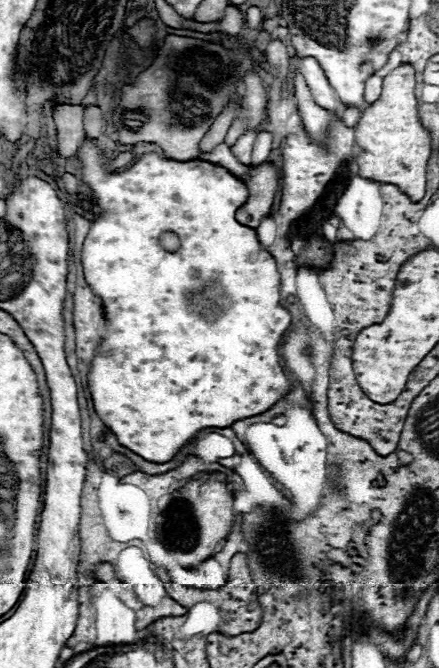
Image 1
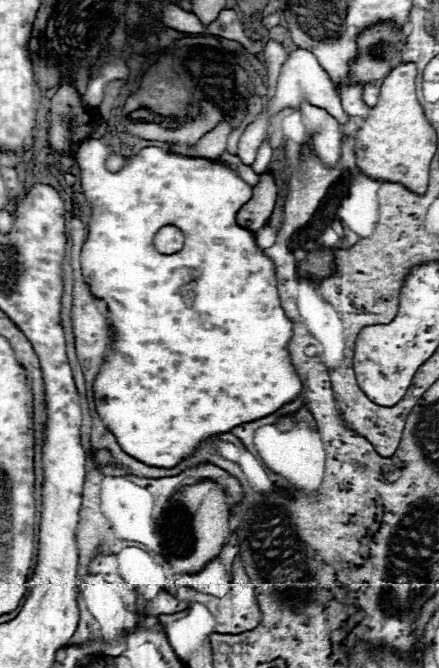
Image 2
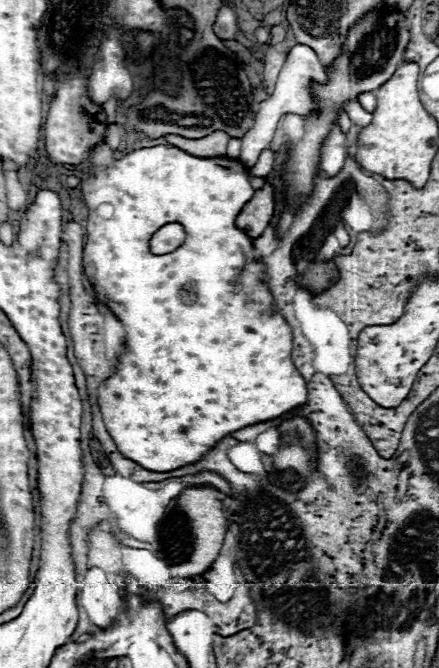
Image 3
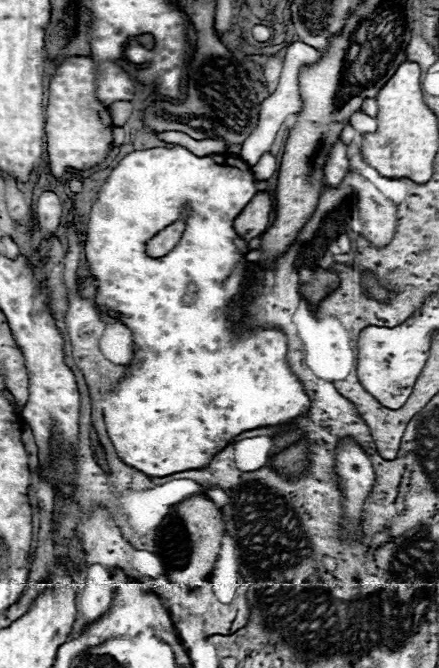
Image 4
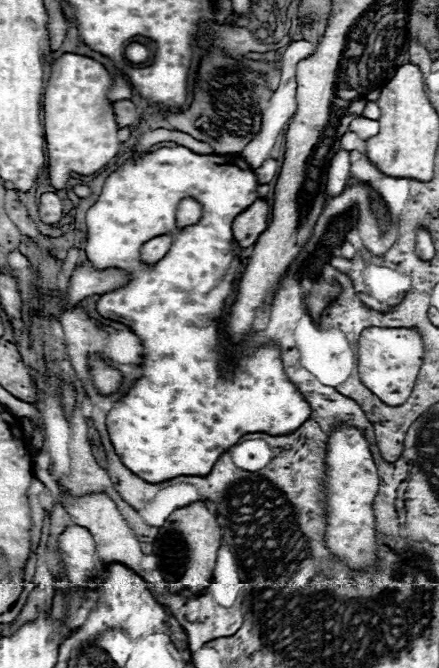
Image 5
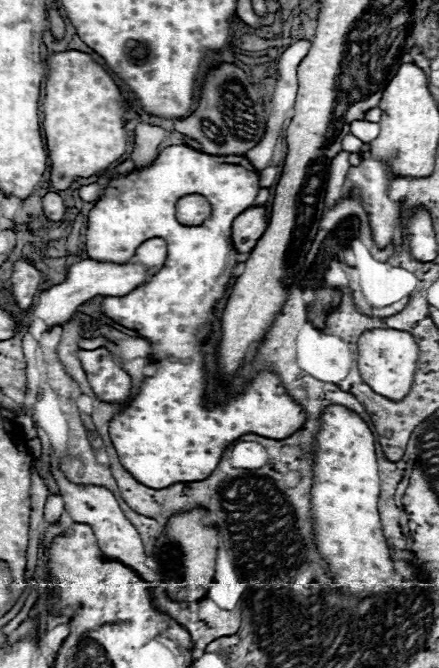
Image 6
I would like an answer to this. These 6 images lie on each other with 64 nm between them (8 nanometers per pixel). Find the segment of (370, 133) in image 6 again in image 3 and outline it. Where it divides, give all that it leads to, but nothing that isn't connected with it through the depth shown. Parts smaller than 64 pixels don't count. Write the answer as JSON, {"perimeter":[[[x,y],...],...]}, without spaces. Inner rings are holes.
{"perimeter":[[[350,102],[350,104],[346,106],[346,114],[350,116],[352,124],[356,124],[356,126],[360,126],[360,128],[366,128],[366,126],[372,124],[372,114],[366,112],[358,102]]]}

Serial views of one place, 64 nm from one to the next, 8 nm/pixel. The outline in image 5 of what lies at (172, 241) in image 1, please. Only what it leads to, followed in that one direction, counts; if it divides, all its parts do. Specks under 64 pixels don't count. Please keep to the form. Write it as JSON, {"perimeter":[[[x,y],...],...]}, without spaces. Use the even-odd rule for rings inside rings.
{"perimeter":[[[184,198],[178,205],[176,224],[180,228],[182,226],[192,225],[200,220],[200,216],[202,216],[202,204],[198,204],[198,200],[194,200],[194,198]],[[156,236],[156,238],[148,240],[140,248],[140,260],[144,264],[156,264],[156,262],[160,262],[166,256],[170,244],[172,244],[172,238],[170,236]]]}

